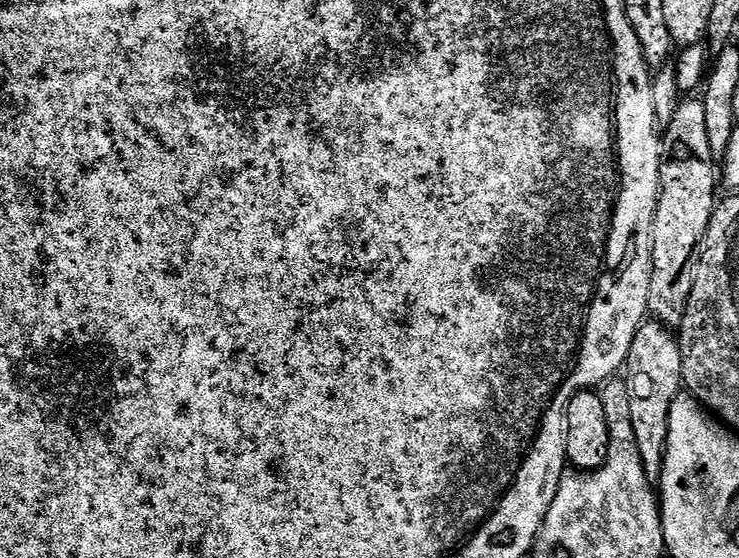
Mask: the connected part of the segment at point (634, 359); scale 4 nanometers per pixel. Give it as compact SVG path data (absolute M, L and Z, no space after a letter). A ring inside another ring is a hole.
M645 322L630 346L626 365L626 383L630 390L630 419L634 422L634 438L638 442L638 454L642 454L642 466L648 479L659 481L664 469L664 455L668 449L670 434L670 406L684 388L682 354L677 333L659 322Z

